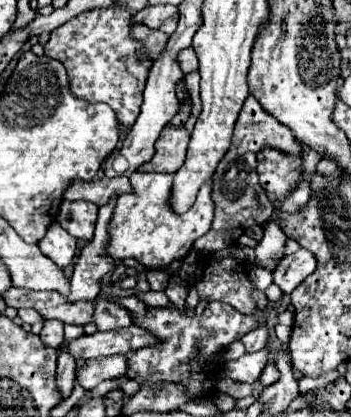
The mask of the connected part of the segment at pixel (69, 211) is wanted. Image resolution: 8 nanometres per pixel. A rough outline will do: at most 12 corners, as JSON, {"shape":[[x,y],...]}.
{"shape":[[62,201],[56,221],[76,239],[90,241],[98,207]]}

